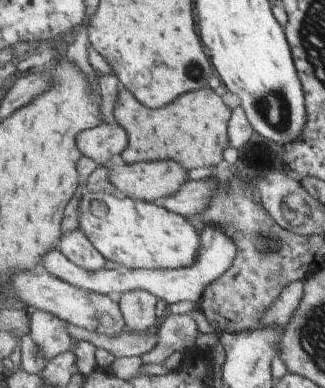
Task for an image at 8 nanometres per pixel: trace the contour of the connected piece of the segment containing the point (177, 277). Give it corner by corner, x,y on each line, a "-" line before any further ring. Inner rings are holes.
207,226
202,231
202,253
199,254
199,262
195,262
195,266
187,266
187,268
167,269
167,270
149,270
134,269
124,265
116,266
114,269
87,271
70,262
59,250
52,249
42,259
42,267
50,274
68,281
73,286
84,289
91,293
100,293
103,295
119,292
122,296
127,292
135,292
135,290
147,290
151,294
155,294
166,303
173,302
197,302
201,301
207,288
217,282
230,268
235,264
239,254
239,245
235,242
231,234
227,234
227,230
223,230
223,226

